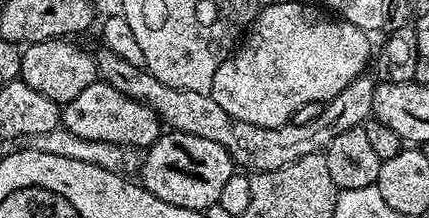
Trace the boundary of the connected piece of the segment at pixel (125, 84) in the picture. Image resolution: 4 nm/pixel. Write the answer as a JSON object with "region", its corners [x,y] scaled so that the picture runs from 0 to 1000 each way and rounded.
{"region":[[[240,234],[240,248],[228,248],[226,294],[231,303],[231,353],[247,390],[261,390],[266,408],[291,431],[294,445],[305,445],[308,459],[350,491],[392,596],[413,610],[438,610],[441,619],[469,619],[469,638],[487,638],[494,656],[515,656],[515,674],[524,674],[524,693],[534,693],[538,734],[548,743],[559,780],[597,794],[646,784],[655,766],[674,766],[674,748],[692,748],[692,729],[711,729],[711,711],[755,697],[762,665],[776,656],[776,638],[786,638],[786,619],[797,619],[804,601],[844,573],[848,555],[865,537],[869,417],[876,394],[876,376],[872,367],[862,372],[855,344],[832,349],[823,362],[823,381],[814,381],[814,399],[804,399],[804,417],[795,417],[774,463],[755,477],[748,528],[739,528],[739,546],[730,546],[730,564],[702,564],[699,573],[671,564],[639,592],[636,583],[597,583],[597,573],[543,546],[524,509],[515,509],[515,491],[506,491],[501,459],[485,431],[385,399],[364,353],[352,349],[331,312],[308,307],[296,284],[284,280],[270,243]]]}

